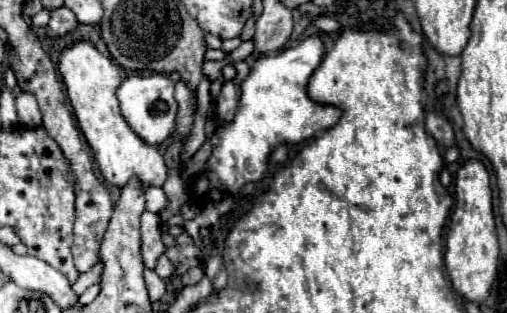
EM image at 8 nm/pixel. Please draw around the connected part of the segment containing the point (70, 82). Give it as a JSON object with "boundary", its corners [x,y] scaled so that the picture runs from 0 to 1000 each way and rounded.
{"boundary":[[[158,128],[122,166],[118,230],[154,403],[185,486],[185,511],[205,575],[229,601],[245,601],[256,569],[272,569],[284,607],[296,594],[320,594],[331,569],[331,537],[320,511],[320,486],[308,466],[288,460],[237,364],[229,313],[229,288],[241,268],[237,211],[225,204],[217,185],[201,179],[178,134]]]}

